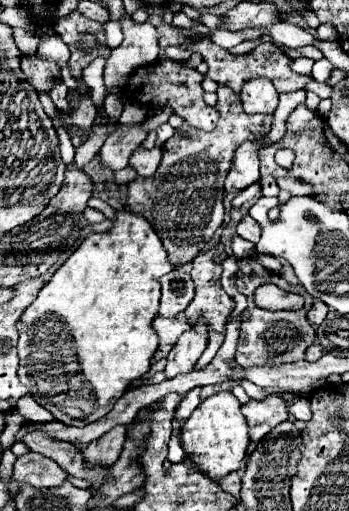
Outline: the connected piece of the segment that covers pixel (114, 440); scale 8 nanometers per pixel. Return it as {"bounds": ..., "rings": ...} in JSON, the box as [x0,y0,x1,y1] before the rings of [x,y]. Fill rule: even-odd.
{"bounds":[83,424,127,466],"rings":[[[119,424],[119,426],[111,428],[109,432],[105,432],[95,442],[89,442],[89,446],[83,452],[85,460],[91,464],[111,466],[121,454],[121,448],[125,444],[125,436],[127,436],[127,426]]]}

